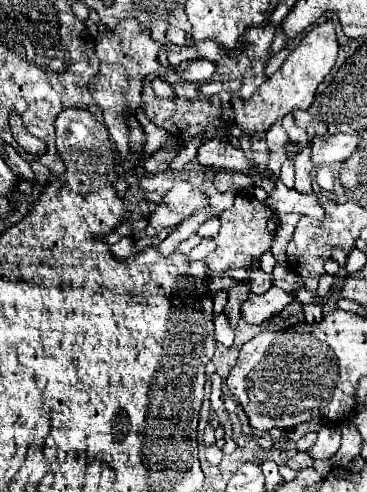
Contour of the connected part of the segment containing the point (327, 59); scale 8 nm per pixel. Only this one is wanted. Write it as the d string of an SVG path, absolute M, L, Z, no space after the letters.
M325 20L323 24L313 26L297 44L297 48L287 56L283 66L267 82L263 82L261 88L251 98L231 100L235 110L235 124L243 130L243 134L251 136L255 132L269 130L277 120L281 120L285 114L293 110L307 110L313 104L317 86L333 68L337 54L339 54L339 42L333 20Z

